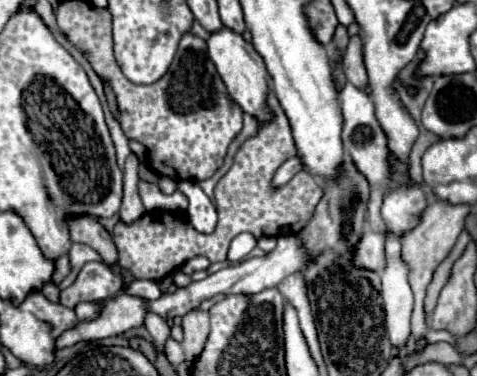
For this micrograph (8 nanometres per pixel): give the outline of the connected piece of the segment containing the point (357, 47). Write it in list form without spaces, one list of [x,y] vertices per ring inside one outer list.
[[[349,42],[345,56],[343,56],[343,70],[347,80],[357,86],[357,88],[365,88],[367,86],[367,72],[363,66],[363,50],[361,50],[361,42]]]

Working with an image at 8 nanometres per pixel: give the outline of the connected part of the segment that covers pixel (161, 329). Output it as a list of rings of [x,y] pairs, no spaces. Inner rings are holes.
[[[147,314],[145,328],[149,330],[155,348],[157,348],[159,352],[165,352],[165,342],[167,342],[169,336],[171,336],[171,330],[169,330],[167,322],[165,322],[163,318],[159,318],[157,314]]]

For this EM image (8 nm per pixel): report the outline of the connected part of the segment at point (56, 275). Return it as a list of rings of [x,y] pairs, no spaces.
[[[63,255],[55,261],[55,272],[53,273],[53,282],[59,284],[70,272],[69,256]]]

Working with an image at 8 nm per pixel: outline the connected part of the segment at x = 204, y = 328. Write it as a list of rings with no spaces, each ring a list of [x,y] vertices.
[[[191,310],[189,314],[183,316],[183,330],[185,330],[185,340],[181,342],[181,346],[185,350],[185,358],[197,360],[199,352],[203,352],[203,344],[207,342],[209,314]]]

